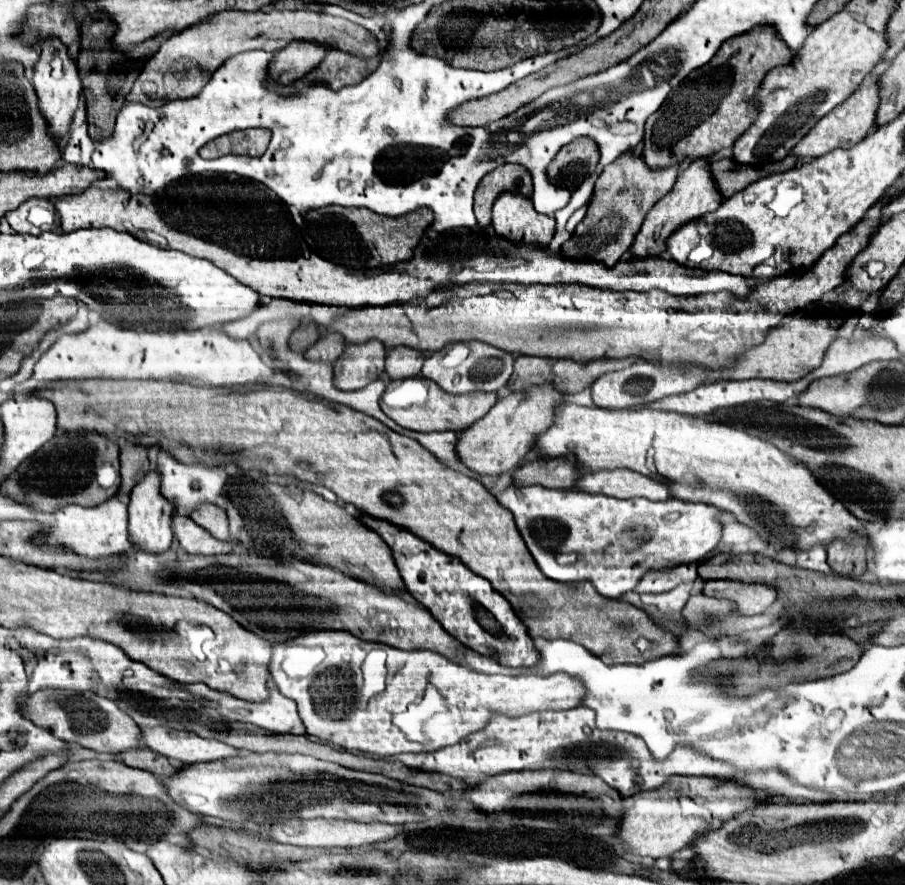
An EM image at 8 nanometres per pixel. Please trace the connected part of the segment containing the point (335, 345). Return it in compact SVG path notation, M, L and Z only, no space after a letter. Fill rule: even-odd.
M327 334L319 338L307 352L305 358L309 360L323 360L323 362L335 362L343 352L343 338L339 334Z

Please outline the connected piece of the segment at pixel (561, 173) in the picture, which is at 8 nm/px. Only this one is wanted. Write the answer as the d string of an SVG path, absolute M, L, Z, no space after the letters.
M579 138L559 150L551 160L551 166L547 166L547 178L553 186L573 192L589 174L595 172L597 162L597 144L591 138Z

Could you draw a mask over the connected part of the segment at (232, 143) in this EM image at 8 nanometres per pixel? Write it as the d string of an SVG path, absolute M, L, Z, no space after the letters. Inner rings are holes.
M251 128L251 130L239 130L225 136L219 136L207 146L199 150L201 158L219 158L225 154L245 154L245 156L261 156L269 146L269 132Z

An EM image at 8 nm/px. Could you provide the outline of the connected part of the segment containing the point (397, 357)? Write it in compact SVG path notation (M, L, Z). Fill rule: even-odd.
M393 348L387 352L387 362L385 362L385 376L389 380L403 380L403 378L413 378L421 372L425 356L413 348Z

